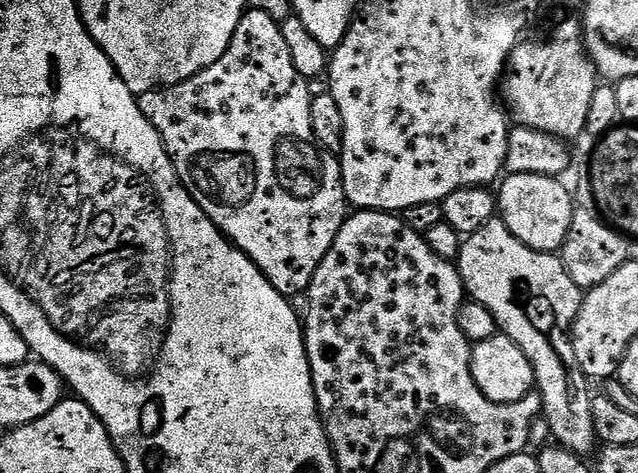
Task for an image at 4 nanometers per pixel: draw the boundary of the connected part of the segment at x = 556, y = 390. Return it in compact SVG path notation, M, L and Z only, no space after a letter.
M493 220L464 237L457 269L470 301L485 304L493 312L496 327L525 352L534 368L535 390L543 397L542 417L547 419L552 439L574 454L594 455L593 391L573 356L570 335L584 291L569 280L562 257L527 247L502 220Z

